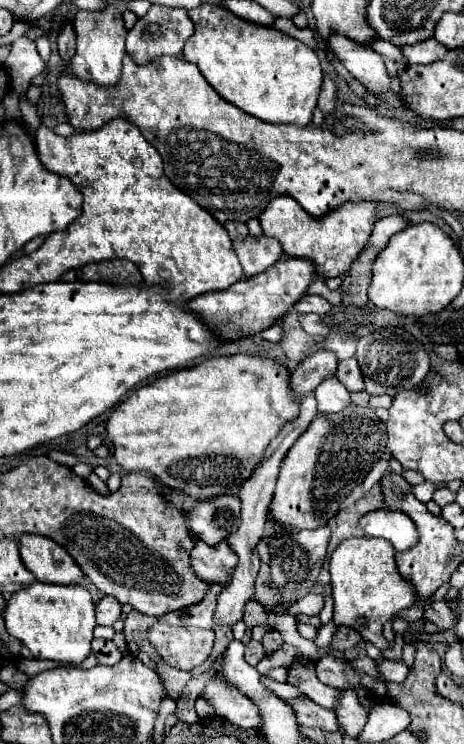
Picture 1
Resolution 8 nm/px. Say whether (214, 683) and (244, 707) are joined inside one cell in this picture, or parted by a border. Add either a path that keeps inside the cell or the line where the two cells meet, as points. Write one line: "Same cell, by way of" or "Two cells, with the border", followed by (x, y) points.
Same cell, by way of (226, 702)

